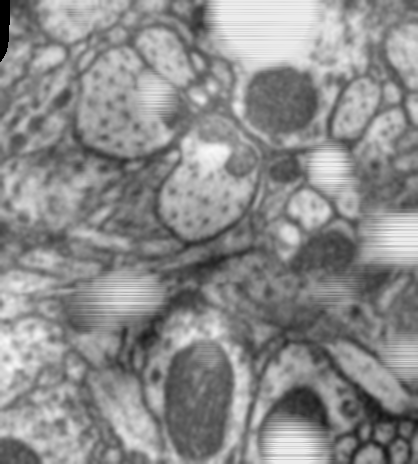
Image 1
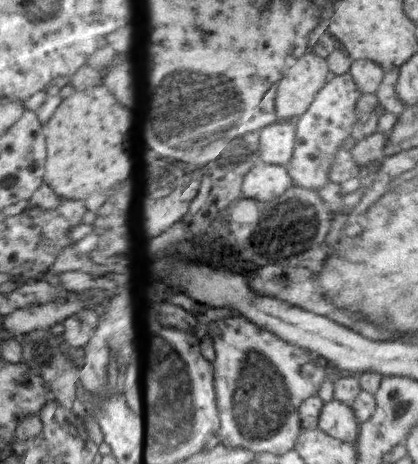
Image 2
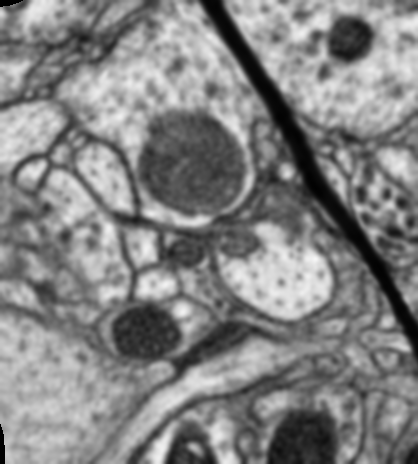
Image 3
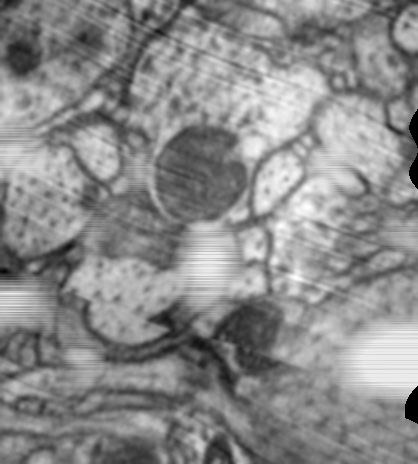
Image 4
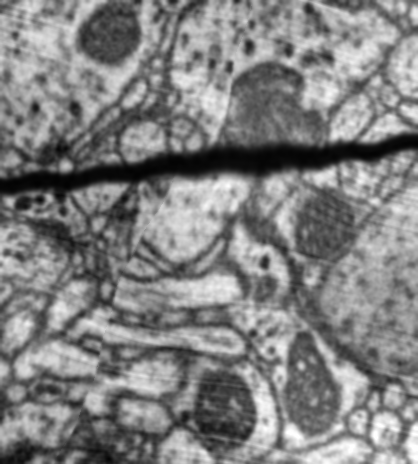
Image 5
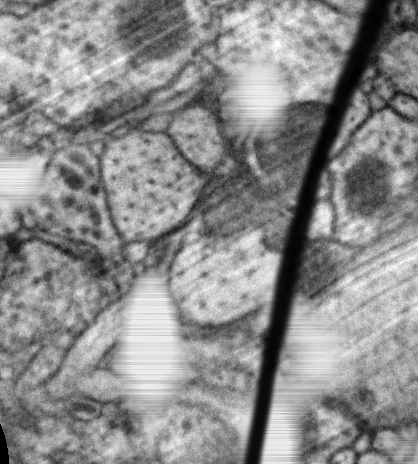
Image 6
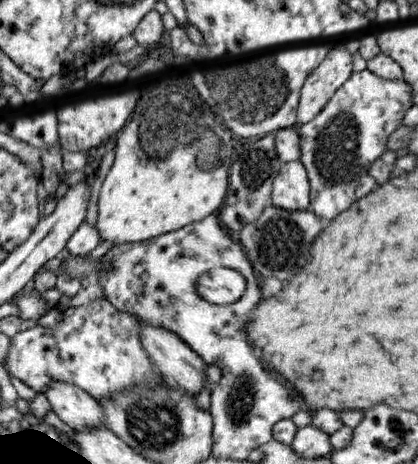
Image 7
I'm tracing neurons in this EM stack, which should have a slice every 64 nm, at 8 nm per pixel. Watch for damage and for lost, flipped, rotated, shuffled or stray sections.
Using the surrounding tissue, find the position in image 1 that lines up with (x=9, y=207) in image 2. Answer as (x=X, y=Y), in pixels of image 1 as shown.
(x=29, y=155)

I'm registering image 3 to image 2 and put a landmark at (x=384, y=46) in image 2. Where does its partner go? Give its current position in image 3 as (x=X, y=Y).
(x=13, y=148)

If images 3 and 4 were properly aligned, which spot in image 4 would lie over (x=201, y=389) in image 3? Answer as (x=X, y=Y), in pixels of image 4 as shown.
(x=212, y=405)

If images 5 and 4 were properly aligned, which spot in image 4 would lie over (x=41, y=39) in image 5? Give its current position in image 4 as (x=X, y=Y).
(x=24, y=45)

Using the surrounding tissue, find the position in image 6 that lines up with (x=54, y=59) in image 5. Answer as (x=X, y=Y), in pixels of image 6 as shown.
(x=102, y=47)

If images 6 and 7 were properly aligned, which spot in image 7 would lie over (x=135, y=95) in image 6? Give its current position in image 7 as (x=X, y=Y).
(x=95, y=44)

